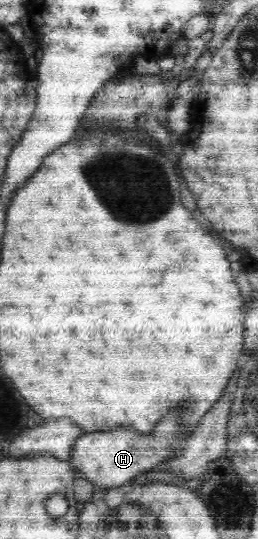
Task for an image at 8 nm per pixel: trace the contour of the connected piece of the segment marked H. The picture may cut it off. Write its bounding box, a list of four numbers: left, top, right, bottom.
[68,407,195,489]

